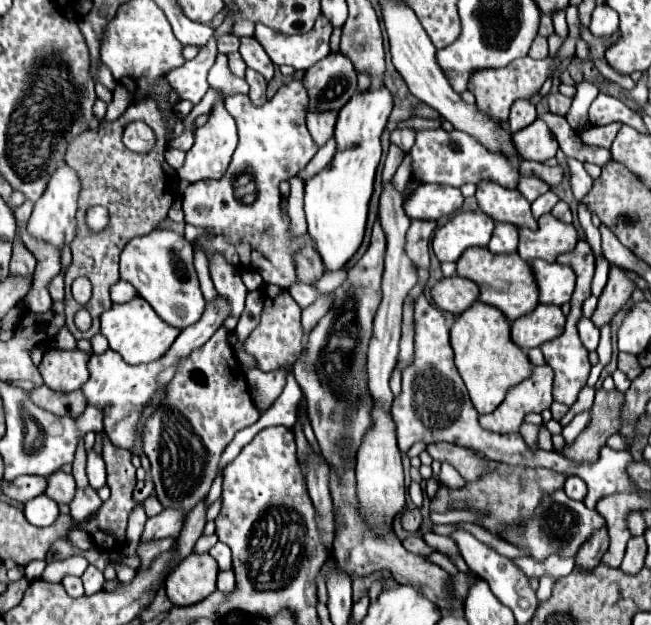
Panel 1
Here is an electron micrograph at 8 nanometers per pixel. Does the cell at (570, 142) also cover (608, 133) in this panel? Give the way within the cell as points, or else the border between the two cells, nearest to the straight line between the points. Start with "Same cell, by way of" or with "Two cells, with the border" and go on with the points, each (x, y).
Two cells, with the border (580, 135), (581, 140), (585, 144), (588, 144), (589, 146), (596, 146), (610, 150)

